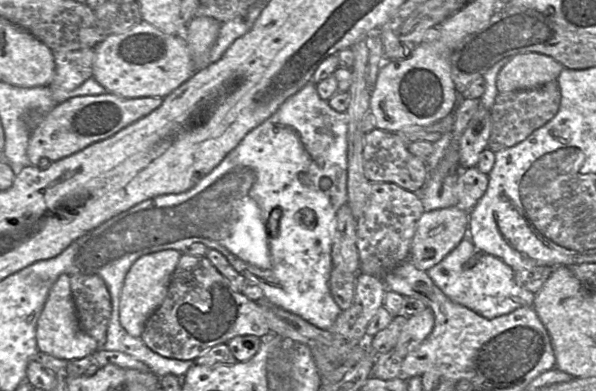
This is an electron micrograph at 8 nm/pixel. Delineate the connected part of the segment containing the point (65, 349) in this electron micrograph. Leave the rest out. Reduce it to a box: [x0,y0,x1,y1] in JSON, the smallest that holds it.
[37,274,98,360]

